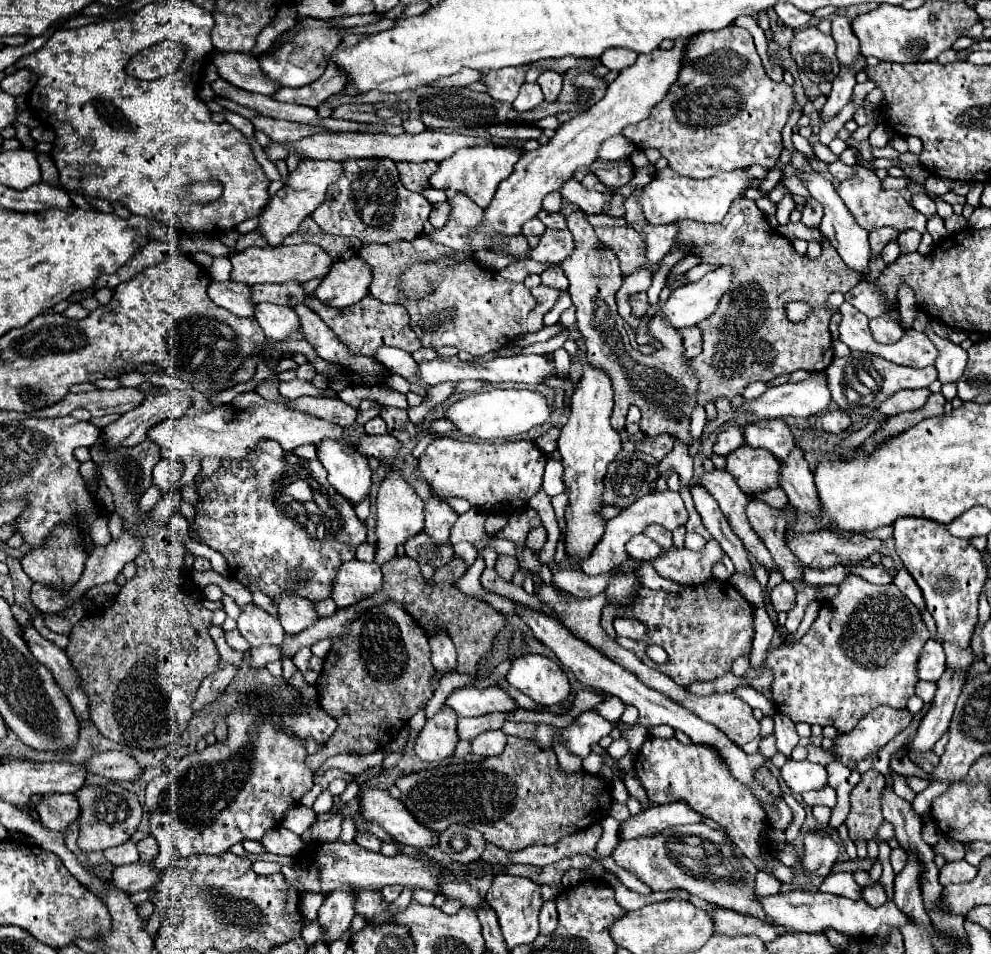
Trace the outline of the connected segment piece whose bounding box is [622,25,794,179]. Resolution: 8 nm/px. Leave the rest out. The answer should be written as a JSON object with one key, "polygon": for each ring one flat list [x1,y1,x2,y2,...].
{"polygon":[[730,25,720,31,698,33,686,43,680,75,670,87,668,95,656,107,652,107,652,115,648,115,648,119,634,123,632,127,624,127,622,135,628,137,638,149,658,149,662,157,668,159,672,171,692,179,706,179,720,171,734,171,748,165,774,169,782,153,780,131,788,121,792,103,792,87,786,83,776,83,766,75,752,35,738,25]]}

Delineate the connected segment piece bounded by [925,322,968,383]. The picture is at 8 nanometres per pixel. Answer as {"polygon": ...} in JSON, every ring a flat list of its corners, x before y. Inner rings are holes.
{"polygon":[[929,322,925,331,926,335,932,339,932,343,936,345,936,349,940,351,940,355,936,357,936,369,938,369,938,379,942,383,952,383,952,381,958,381,960,375,964,373,964,367,966,367,966,351,960,347,960,345,954,345,952,341,944,339,944,337,938,337,934,331,932,331,932,325]]}

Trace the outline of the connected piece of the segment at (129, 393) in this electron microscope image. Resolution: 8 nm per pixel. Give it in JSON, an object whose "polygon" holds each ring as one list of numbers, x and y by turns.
{"polygon":[[96,389,96,391,88,391,88,393,68,393,60,403,54,403,54,407,44,407,40,411,34,411,30,415,30,419,44,419,44,417,66,417,70,415,74,409,84,407,88,409,94,417,102,417,102,415,112,415,112,413,128,413,134,407,138,407,142,403,144,395,138,389,114,389,114,391,106,391,106,389]]}

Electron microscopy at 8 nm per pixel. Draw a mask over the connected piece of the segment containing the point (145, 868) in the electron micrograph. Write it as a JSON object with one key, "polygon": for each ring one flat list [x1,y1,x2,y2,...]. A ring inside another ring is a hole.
{"polygon":[[132,863,132,865,120,865,112,873,114,887,126,895,132,895,136,891,146,891,154,883,158,883,160,873,154,871,146,863]]}

